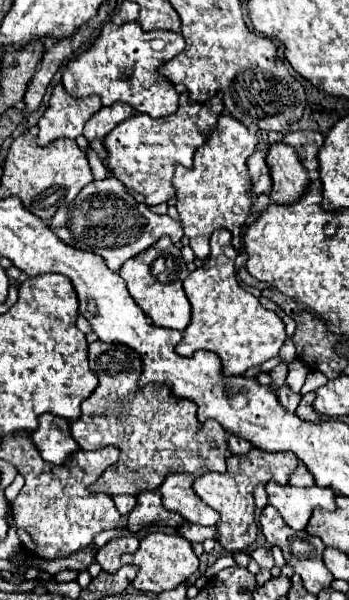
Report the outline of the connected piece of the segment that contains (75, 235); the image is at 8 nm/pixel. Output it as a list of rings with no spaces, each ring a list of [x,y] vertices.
[[[116,178],[94,180],[82,188],[72,204],[66,204],[54,214],[50,228],[62,242],[86,252],[100,254],[114,272],[118,272],[126,260],[150,248],[158,238],[170,236],[174,244],[180,244],[184,236],[182,224],[178,220],[172,220],[170,216],[158,216],[150,212],[146,204],[138,204]]]

